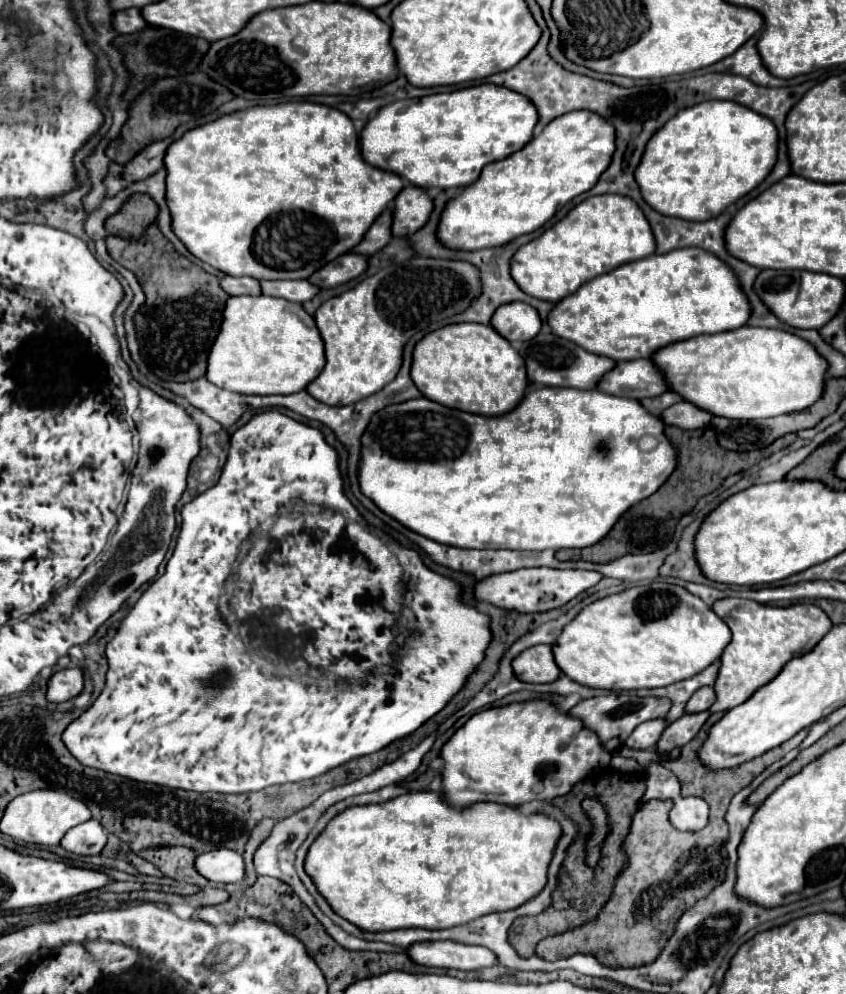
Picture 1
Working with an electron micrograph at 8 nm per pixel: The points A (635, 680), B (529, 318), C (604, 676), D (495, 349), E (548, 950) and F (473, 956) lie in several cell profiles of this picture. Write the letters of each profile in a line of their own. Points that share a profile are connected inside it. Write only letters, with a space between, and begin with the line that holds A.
A C
B
D
E
F

